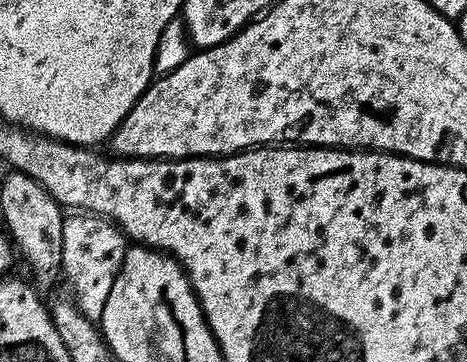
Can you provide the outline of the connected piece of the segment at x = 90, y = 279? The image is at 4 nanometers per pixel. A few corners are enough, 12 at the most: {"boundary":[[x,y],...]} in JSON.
{"boundary":[[70,214],[64,280],[98,322],[128,242],[111,221]]}

